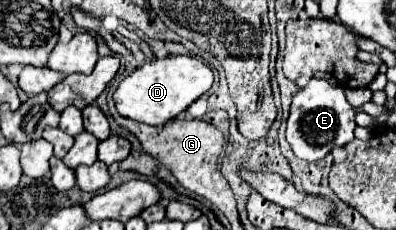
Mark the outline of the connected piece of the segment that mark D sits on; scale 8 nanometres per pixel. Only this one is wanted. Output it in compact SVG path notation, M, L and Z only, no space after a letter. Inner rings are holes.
M170 55L166 59L154 59L152 63L146 63L128 75L114 91L114 103L122 117L158 127L170 119L176 119L200 95L204 95L212 87L212 79L212 69L202 59Z

